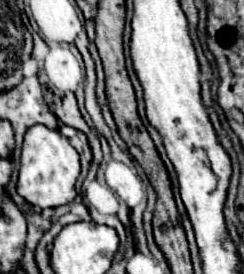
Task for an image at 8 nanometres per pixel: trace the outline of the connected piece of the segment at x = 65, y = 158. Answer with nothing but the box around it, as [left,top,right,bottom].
[17,126,79,208]

